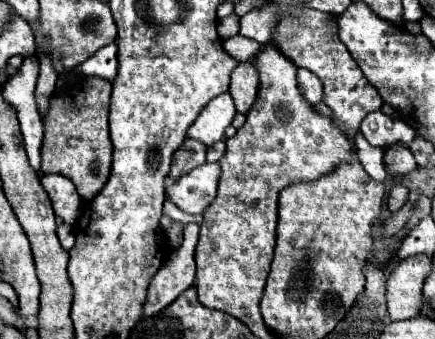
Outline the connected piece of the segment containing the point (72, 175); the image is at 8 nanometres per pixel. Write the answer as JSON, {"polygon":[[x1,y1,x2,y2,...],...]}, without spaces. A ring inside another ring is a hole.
{"polygon":[[84,81,50,97,50,109,44,119,42,171,60,173,70,179,84,201,92,201,106,185,112,169,112,143,108,133,110,81]]}

